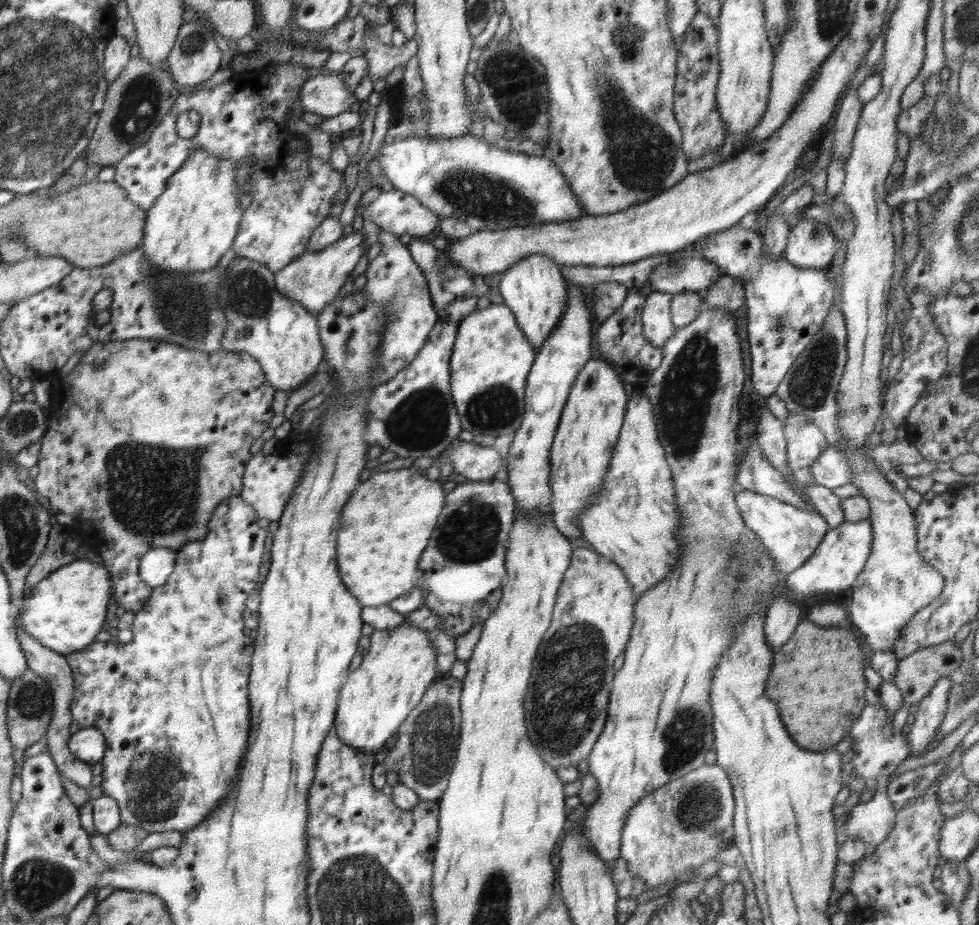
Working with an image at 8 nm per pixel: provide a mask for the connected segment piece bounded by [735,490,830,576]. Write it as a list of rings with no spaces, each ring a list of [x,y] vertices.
[[[737,490],[735,502],[747,529],[762,541],[775,562],[775,568],[787,576],[800,568],[814,554],[816,547],[829,532],[826,520],[816,511],[781,502],[772,496],[750,490]]]

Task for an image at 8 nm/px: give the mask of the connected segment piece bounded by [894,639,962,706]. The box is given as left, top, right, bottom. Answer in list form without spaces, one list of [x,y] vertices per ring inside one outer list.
[[[955,640],[917,650],[898,663],[894,683],[900,689],[903,702],[918,704],[939,678],[959,669],[961,647]]]

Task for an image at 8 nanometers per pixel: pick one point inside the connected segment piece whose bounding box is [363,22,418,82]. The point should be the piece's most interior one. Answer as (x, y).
(382, 59)

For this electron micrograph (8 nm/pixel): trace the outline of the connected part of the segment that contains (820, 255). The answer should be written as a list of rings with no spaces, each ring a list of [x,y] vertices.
[[[794,219],[783,258],[800,268],[829,268],[838,246],[830,225],[814,219]]]

